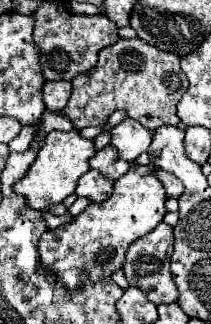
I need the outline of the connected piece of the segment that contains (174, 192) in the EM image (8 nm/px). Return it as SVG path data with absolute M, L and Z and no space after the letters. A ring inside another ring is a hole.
M155 167L153 173L157 173L157 179L163 183L165 191L167 191L171 197L179 197L179 195L183 193L183 185L181 185L181 181L177 181L171 173L167 173L167 171L159 169L159 167Z

